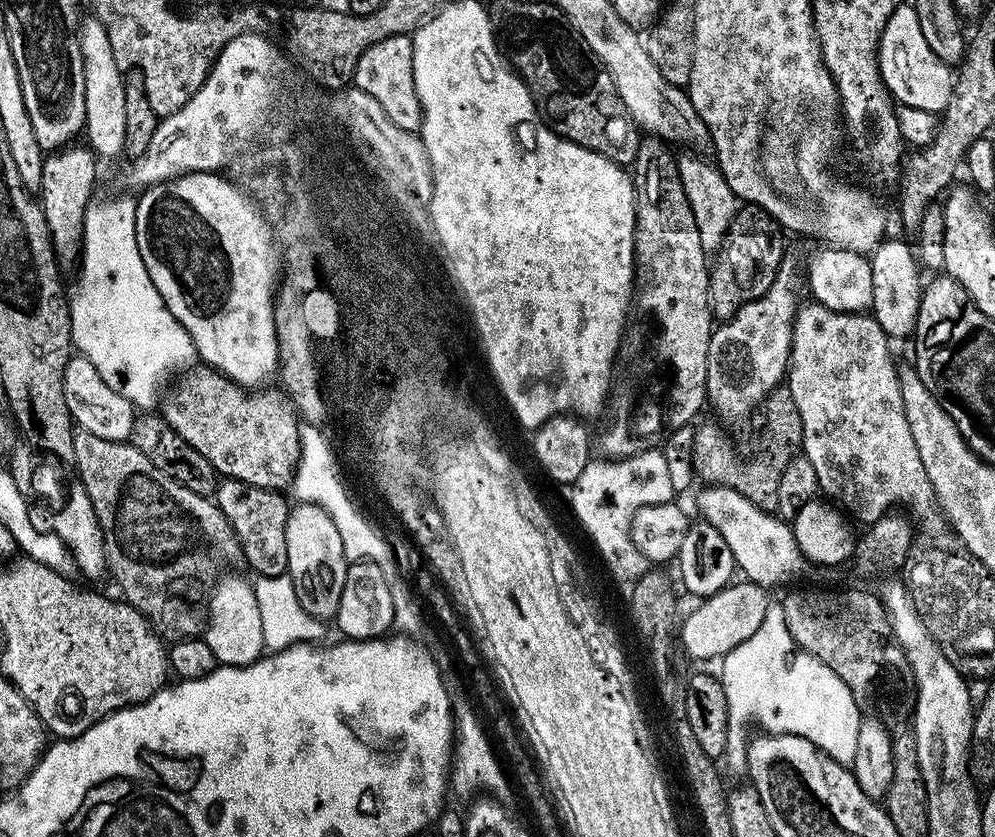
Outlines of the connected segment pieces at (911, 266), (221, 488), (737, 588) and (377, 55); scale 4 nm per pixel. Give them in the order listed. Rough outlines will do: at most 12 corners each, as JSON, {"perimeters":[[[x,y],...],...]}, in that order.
{"perimeters":[[[885,238],[871,253],[871,311],[890,338],[922,312],[914,248]],[[221,479],[214,501],[257,577],[287,573],[290,504]],[[749,579],[705,597],[681,623],[694,658],[753,636],[769,592]],[[411,35],[358,58],[354,84],[405,133],[419,129]]]}

